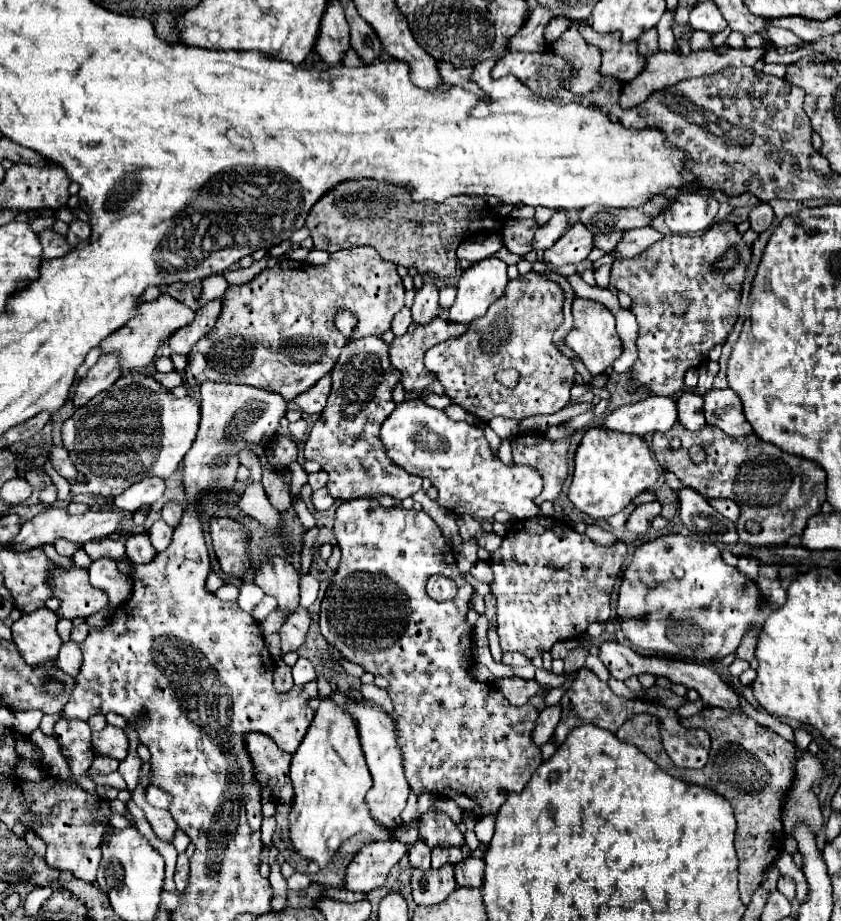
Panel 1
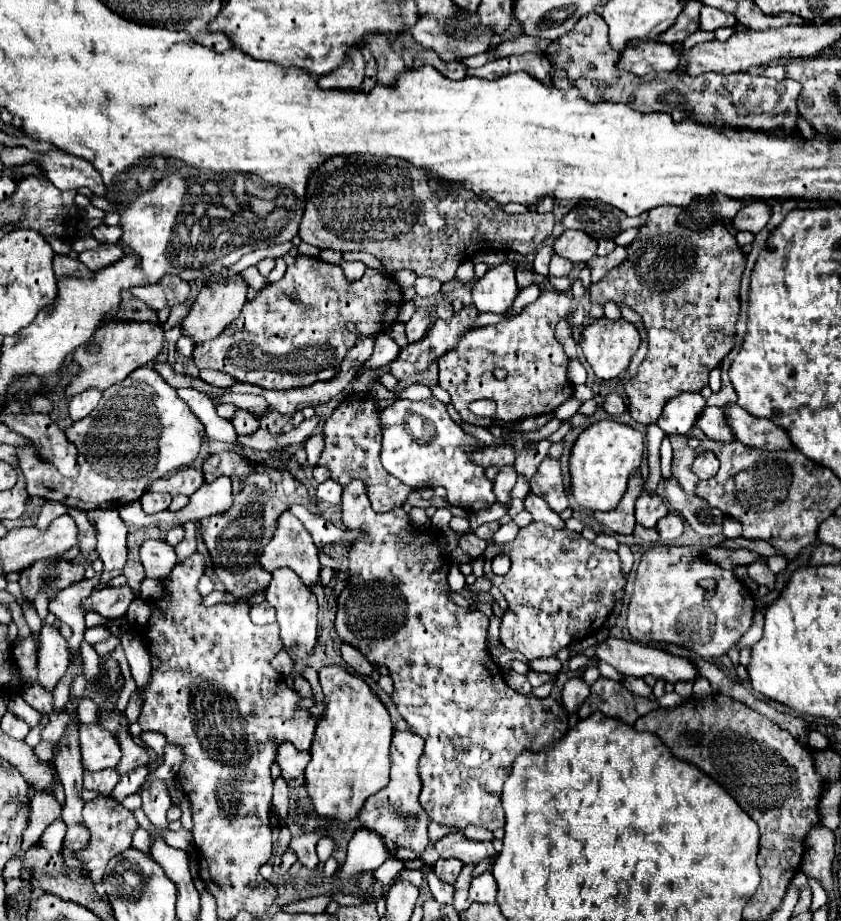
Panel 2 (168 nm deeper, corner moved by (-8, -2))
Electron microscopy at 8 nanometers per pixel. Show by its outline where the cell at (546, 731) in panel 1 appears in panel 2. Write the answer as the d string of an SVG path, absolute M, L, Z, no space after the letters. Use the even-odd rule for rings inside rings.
M570 679L566 685L564 685L564 691L562 691L562 705L566 709L566 713L576 713L580 709L580 705L586 701L590 693L590 687L580 681L580 679Z

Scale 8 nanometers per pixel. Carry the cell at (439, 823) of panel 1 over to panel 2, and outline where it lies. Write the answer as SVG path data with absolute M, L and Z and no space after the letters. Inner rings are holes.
M460 831L458 833L448 833L446 837L434 841L434 847L436 847L436 851L440 853L442 859L456 857L462 863L480 863L482 859L486 859L490 855L496 855L492 843L466 839Z

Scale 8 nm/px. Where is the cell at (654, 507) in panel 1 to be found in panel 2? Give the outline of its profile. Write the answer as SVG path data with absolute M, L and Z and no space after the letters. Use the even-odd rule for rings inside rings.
M642 493L636 501L636 521L644 527L656 527L664 515L668 515L668 507L658 495Z

